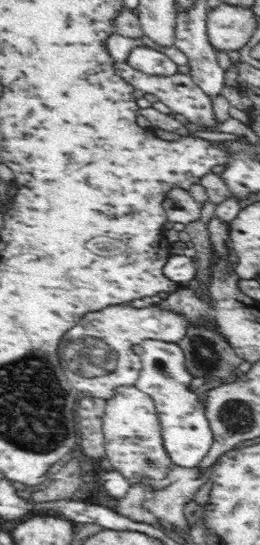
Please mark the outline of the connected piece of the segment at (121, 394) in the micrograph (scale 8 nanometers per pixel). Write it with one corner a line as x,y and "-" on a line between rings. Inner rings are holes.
135,385
117,388
115,395
106,401
102,430
105,458
108,458
113,470
121,472
131,485
138,484
138,478
147,478
145,485
151,486
151,490
160,490
170,484
168,470
173,462
164,449
161,425
151,396
138,390

